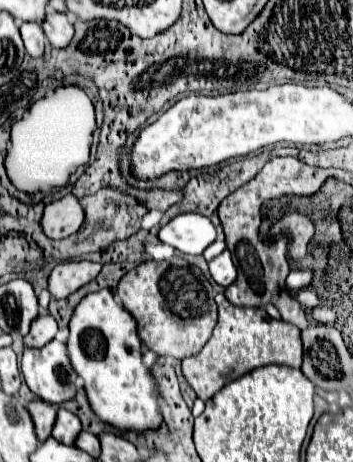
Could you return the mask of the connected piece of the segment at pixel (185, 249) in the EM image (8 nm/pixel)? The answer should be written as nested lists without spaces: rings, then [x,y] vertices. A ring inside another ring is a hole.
[[[195,212],[179,214],[159,230],[159,240],[171,244],[183,254],[203,254],[203,250],[217,238],[217,228],[213,222]]]

